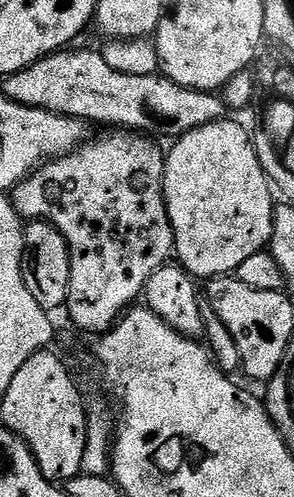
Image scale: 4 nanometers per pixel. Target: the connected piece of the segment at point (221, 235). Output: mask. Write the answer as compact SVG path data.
M225 118L198 126L198 130L190 130L173 144L176 145L167 149L164 158L164 197L174 230L175 259L193 278L235 274L250 254L258 254L271 245L276 213L276 204L272 200L274 185L264 173L253 133L248 133L238 121Z

